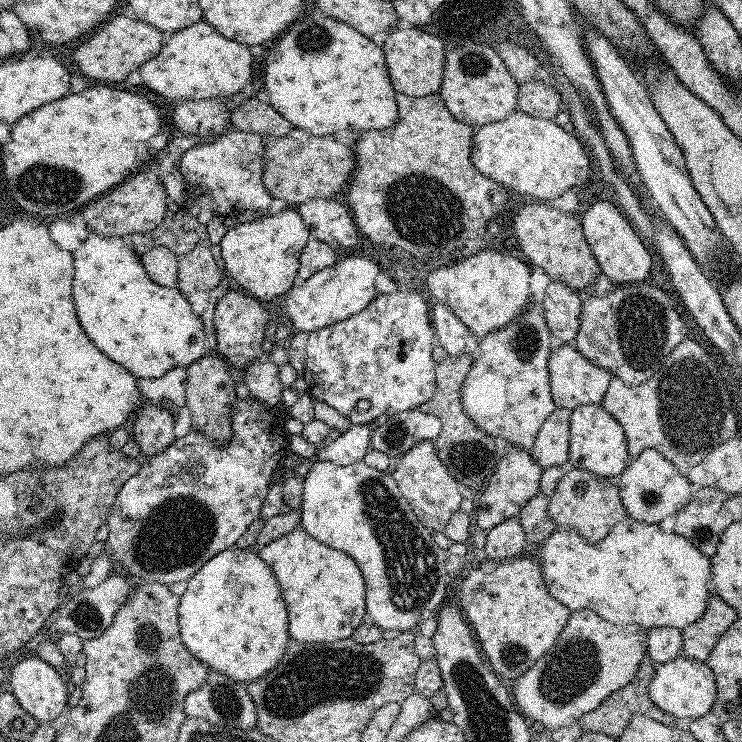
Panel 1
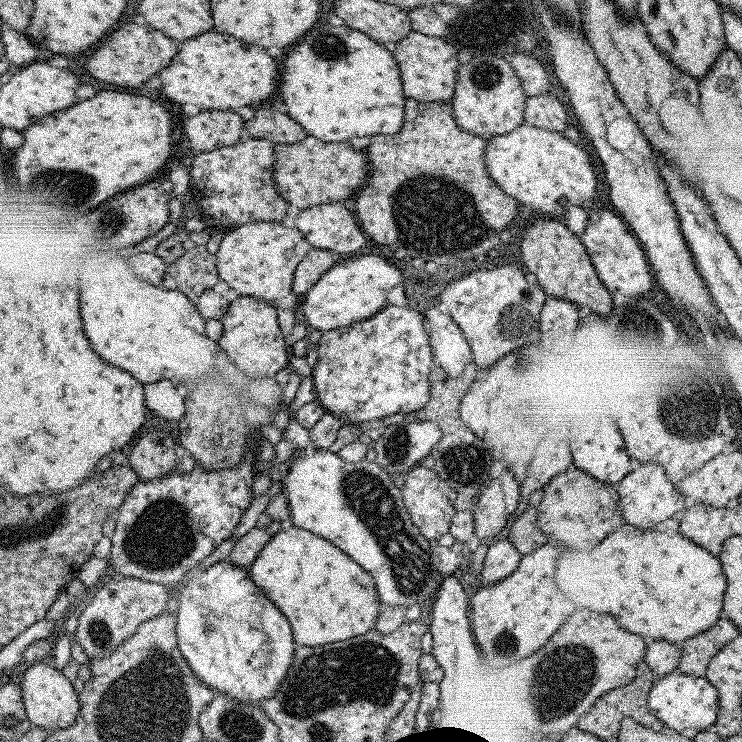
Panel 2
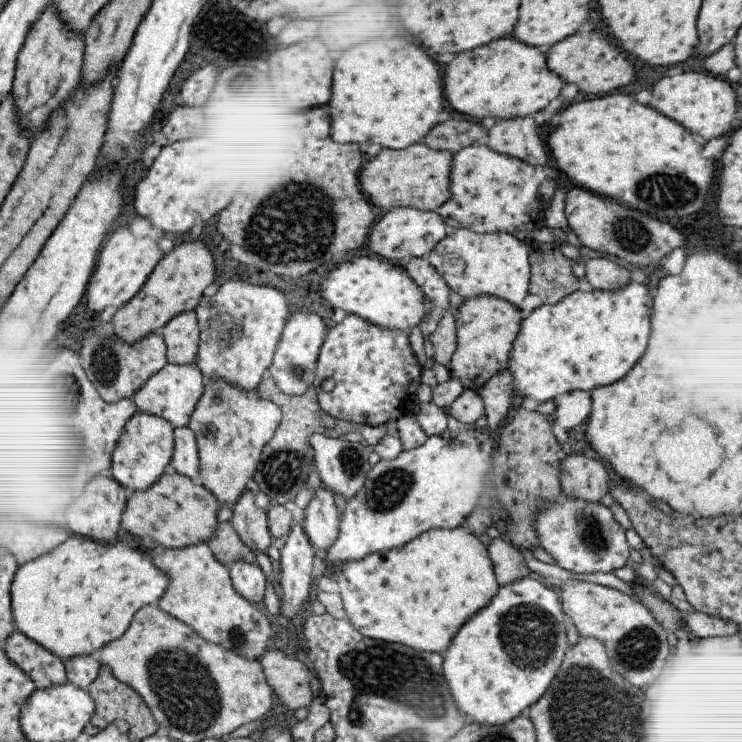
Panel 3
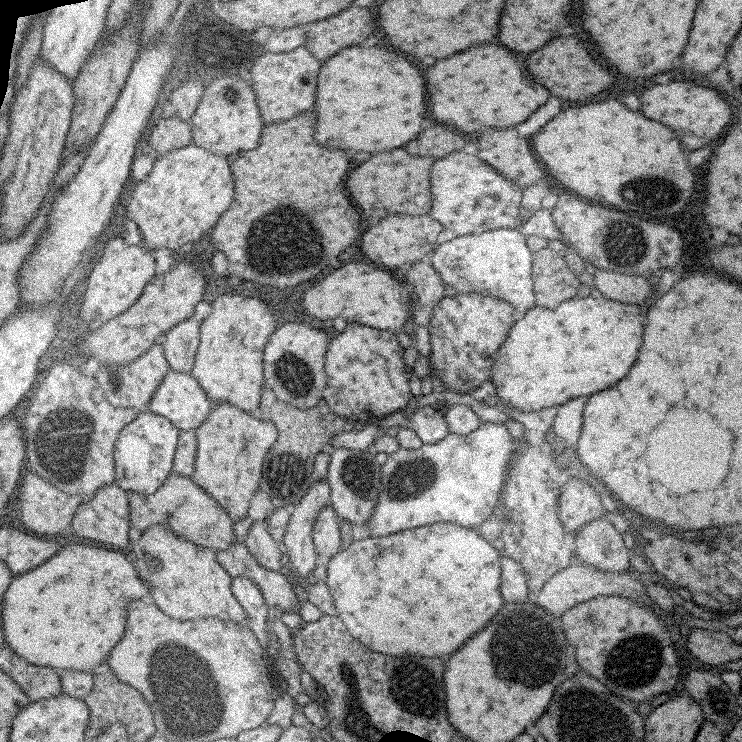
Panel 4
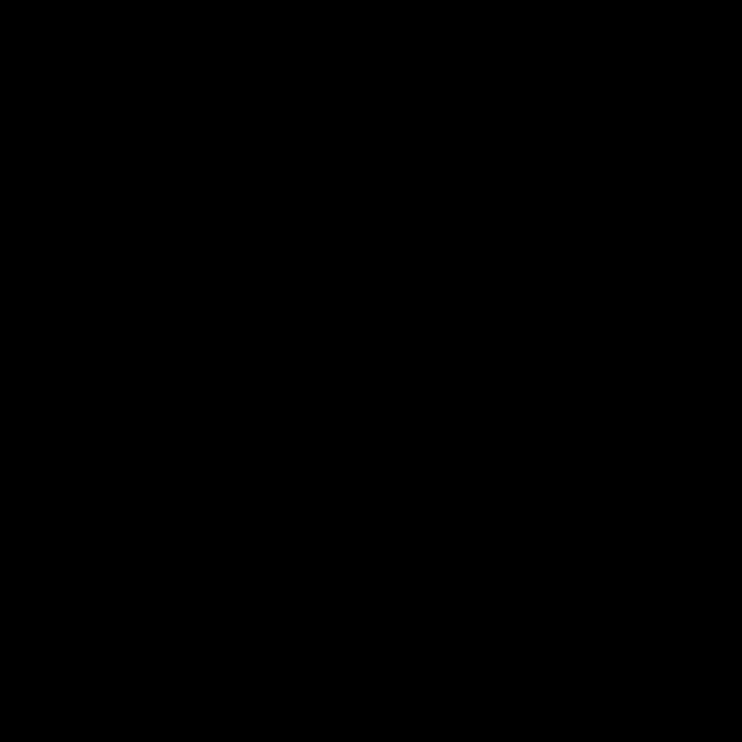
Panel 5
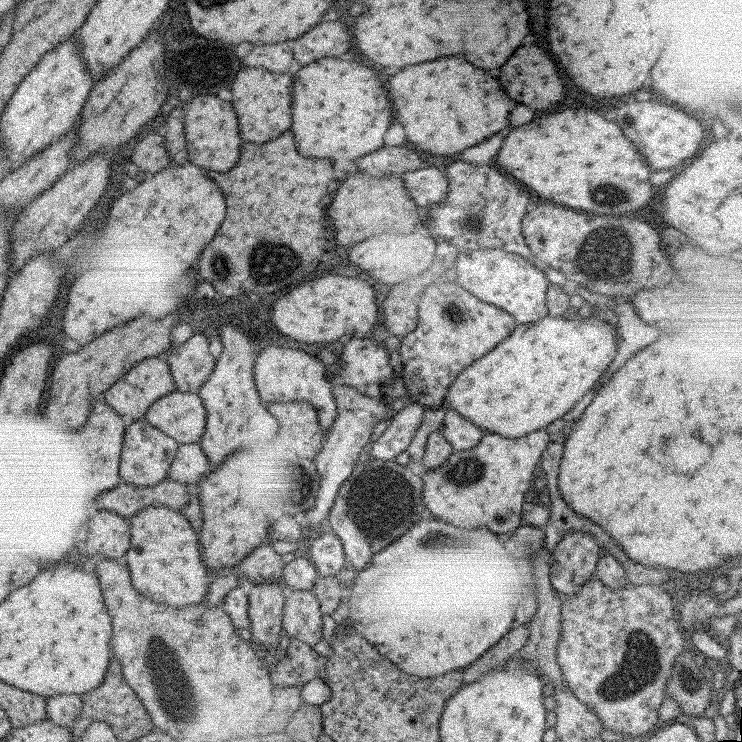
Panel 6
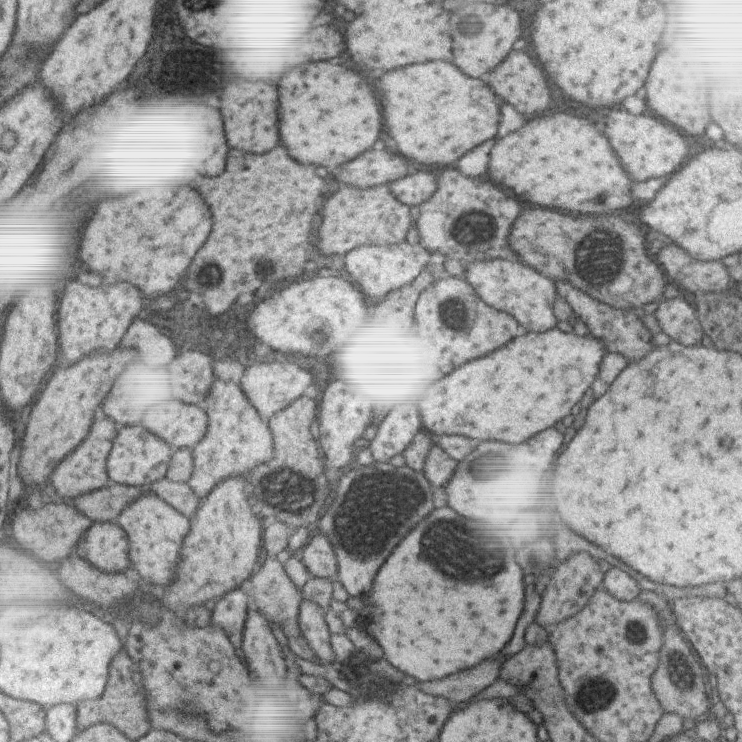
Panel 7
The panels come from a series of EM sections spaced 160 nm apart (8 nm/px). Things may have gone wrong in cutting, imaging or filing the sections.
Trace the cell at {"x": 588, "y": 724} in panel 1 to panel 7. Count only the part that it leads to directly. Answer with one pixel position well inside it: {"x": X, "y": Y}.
{"x": 123, "y": 704}

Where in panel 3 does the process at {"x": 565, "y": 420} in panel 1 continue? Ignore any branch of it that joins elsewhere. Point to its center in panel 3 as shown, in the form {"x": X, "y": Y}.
{"x": 185, "y": 461}

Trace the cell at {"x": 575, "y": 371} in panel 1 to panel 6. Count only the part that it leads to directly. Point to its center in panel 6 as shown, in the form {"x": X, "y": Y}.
{"x": 182, "y": 417}

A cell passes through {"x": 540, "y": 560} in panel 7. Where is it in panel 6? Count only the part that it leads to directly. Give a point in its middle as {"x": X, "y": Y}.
{"x": 526, "y": 542}

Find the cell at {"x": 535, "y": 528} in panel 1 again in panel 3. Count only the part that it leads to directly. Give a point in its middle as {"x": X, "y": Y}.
{"x": 227, "y": 547}

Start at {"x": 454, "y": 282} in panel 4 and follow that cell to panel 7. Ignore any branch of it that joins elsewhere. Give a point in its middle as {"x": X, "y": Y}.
{"x": 528, "y": 297}

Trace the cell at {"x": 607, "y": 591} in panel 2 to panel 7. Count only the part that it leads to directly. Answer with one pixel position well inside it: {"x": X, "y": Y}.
{"x": 53, "y": 655}

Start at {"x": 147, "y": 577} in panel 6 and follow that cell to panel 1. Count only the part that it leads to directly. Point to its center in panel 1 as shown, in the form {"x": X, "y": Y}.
{"x": 517, "y": 620}

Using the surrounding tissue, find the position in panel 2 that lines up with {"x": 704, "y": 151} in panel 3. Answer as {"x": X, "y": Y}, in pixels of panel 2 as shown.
{"x": 37, "y": 151}

